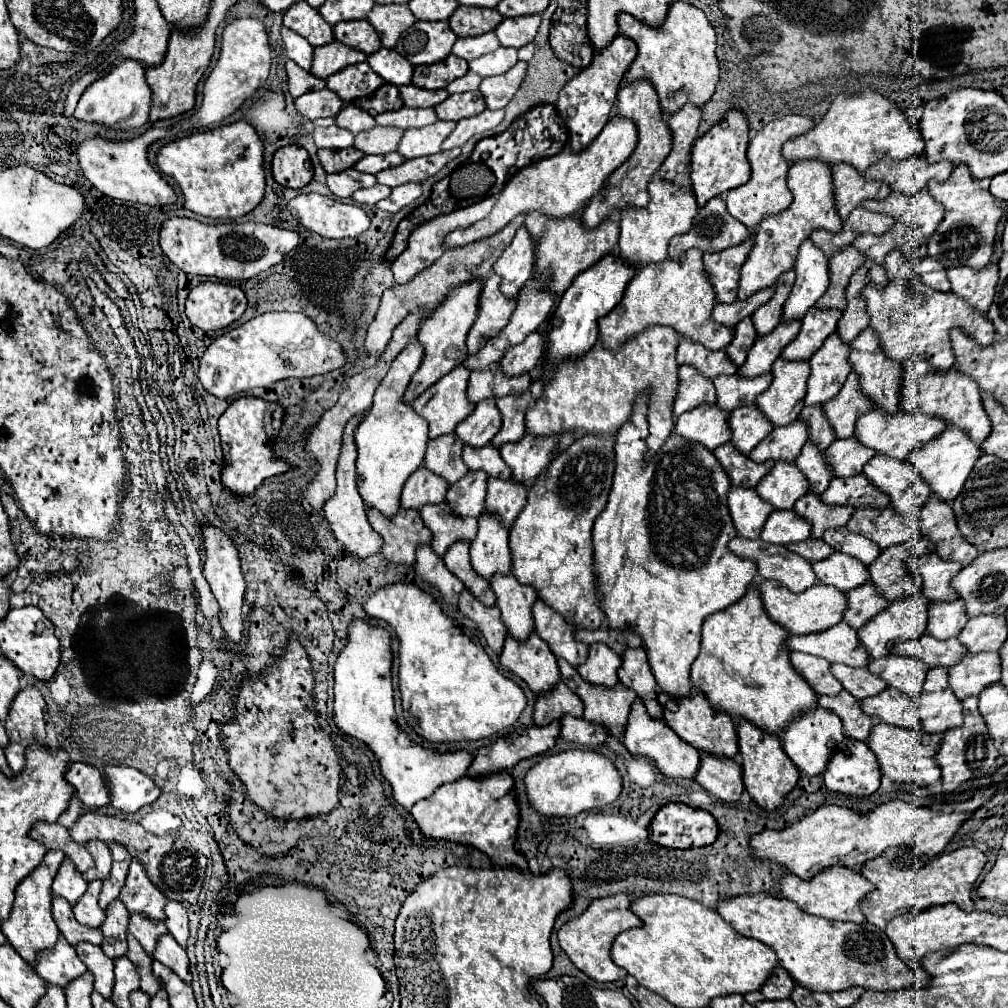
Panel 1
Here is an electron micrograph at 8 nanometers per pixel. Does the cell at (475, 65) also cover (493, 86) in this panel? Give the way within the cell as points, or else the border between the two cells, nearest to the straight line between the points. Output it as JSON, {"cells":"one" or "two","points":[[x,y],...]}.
{"cells":"two","points":[[482,78],[504,74],[513,68],[518,61]]}

